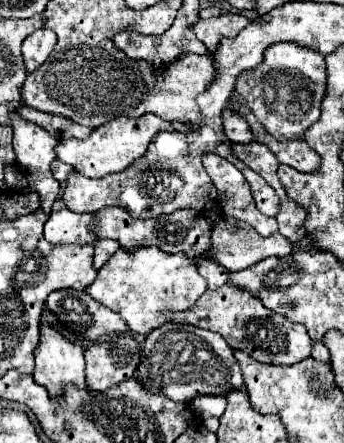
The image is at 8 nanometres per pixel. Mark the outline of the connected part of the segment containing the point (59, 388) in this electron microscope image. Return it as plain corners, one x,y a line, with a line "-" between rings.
42,321
32,377
48,389
50,397
62,395
68,383
84,389
84,349

